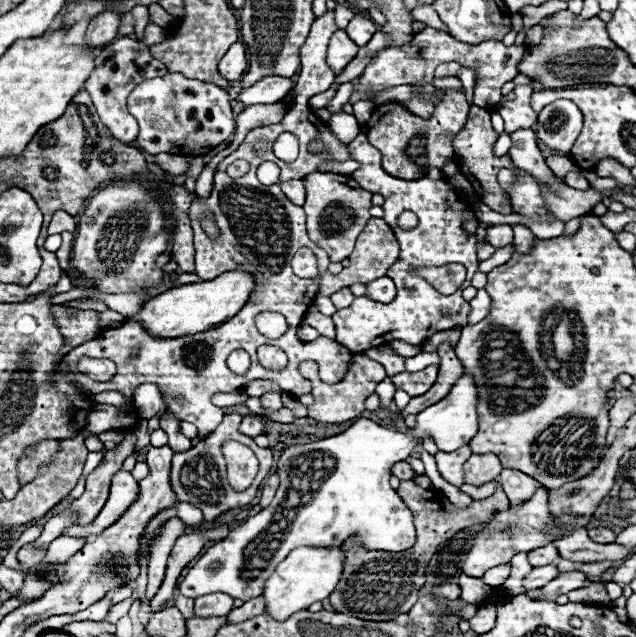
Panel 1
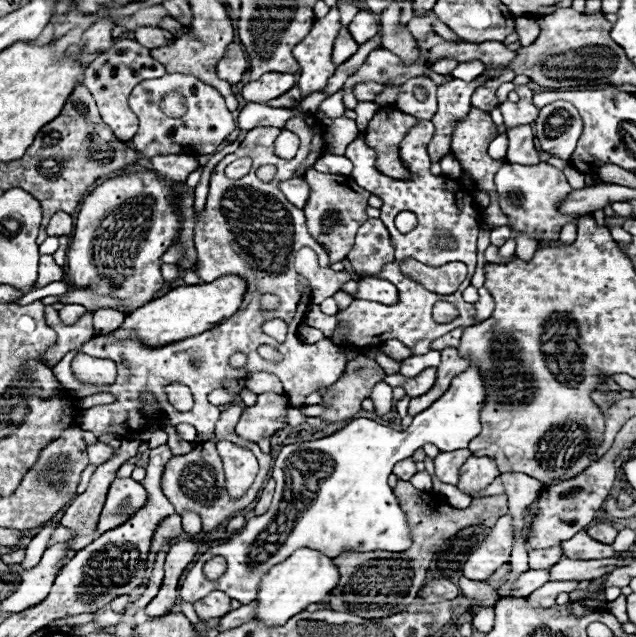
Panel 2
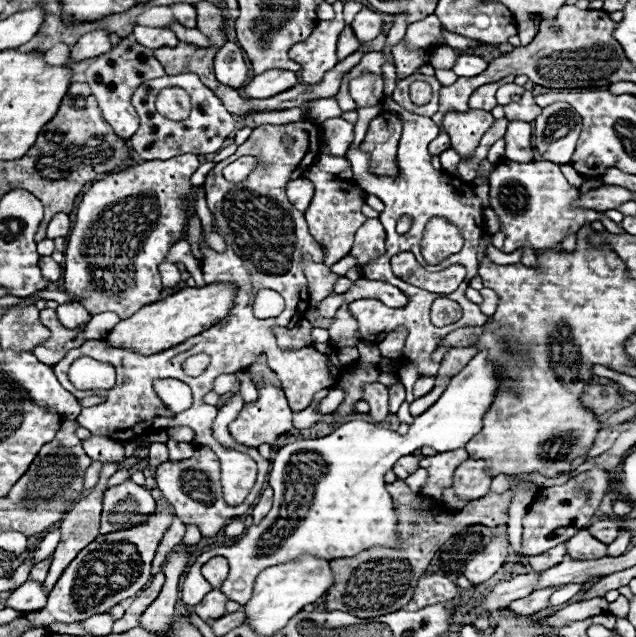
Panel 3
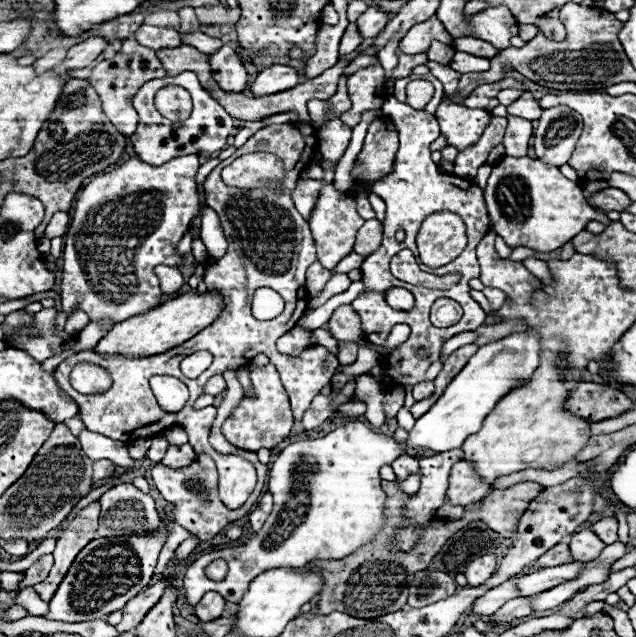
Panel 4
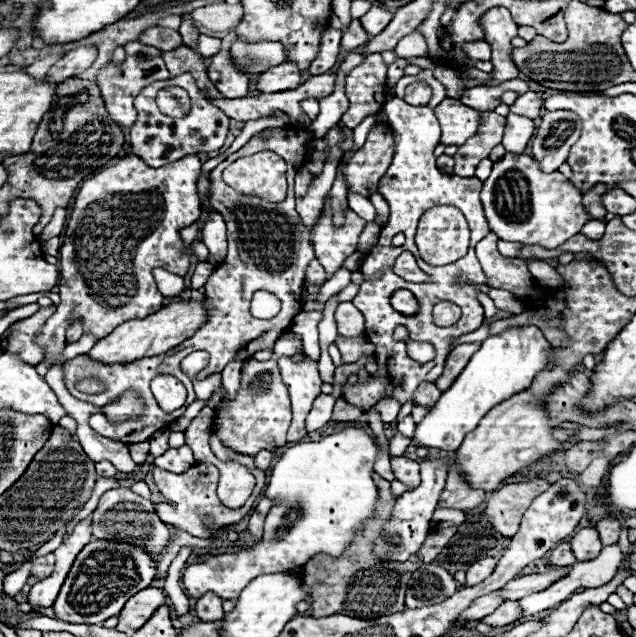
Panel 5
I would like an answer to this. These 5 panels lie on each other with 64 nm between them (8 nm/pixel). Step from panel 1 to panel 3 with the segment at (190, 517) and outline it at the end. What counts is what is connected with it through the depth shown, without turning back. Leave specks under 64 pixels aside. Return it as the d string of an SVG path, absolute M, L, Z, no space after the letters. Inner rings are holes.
M186 526L186 536L182 540L182 546L184 548L190 548L190 546L196 546L200 542L200 530L196 526Z

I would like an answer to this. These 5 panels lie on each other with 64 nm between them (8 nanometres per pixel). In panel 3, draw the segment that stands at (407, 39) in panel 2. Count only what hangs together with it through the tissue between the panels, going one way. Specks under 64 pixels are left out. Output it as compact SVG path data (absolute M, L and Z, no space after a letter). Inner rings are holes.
M404 42L392 46L392 56L396 60L396 74L398 74L398 78L410 76L410 74L414 74L414 68L420 68L422 64L428 64L428 52L426 50L408 52Z

